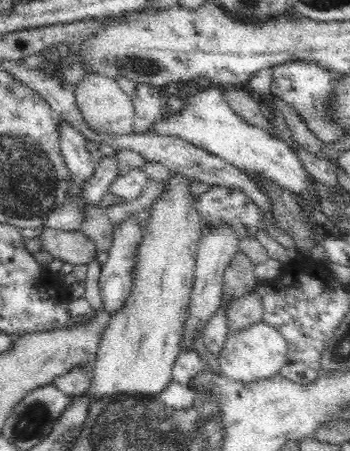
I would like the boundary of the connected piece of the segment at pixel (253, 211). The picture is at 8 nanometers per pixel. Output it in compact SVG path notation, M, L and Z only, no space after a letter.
M212 186L206 193L198 195L196 208L198 208L198 212L200 212L202 228L215 224L216 222L226 222L234 228L234 232L238 232L238 236L243 238L247 235L254 237L260 227L261 211L255 203L252 203L252 201L238 189Z

